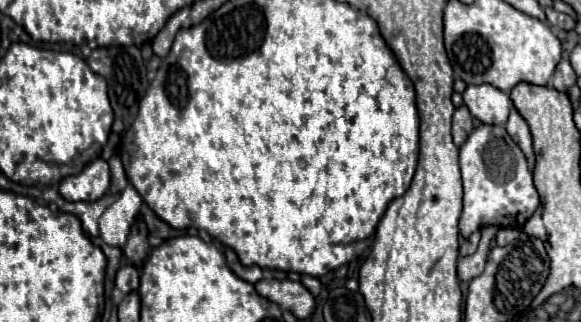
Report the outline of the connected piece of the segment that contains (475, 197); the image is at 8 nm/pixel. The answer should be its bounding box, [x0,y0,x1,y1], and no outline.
[458,124,540,238]

